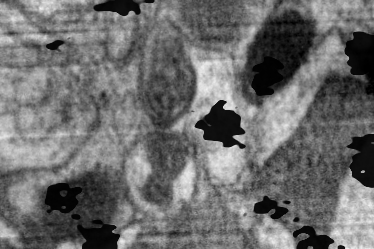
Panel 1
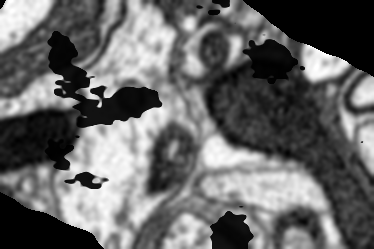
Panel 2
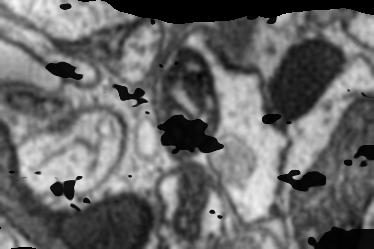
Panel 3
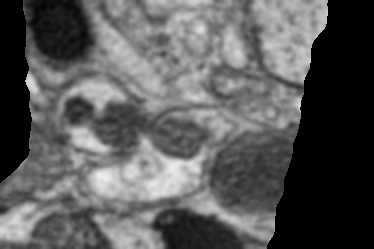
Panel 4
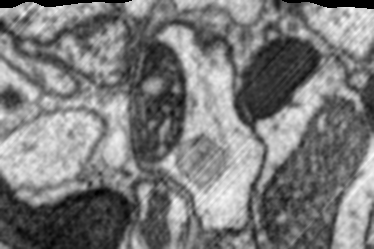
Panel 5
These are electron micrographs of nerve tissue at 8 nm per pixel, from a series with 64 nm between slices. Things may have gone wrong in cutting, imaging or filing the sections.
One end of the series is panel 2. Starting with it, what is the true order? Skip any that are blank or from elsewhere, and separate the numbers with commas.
2, 5, 3, 1, 4

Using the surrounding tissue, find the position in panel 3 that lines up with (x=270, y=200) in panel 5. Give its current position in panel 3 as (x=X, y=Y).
(x=301, y=198)

